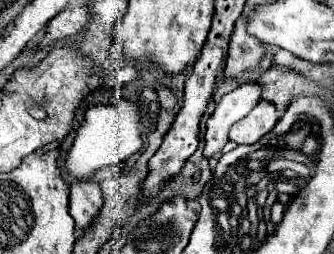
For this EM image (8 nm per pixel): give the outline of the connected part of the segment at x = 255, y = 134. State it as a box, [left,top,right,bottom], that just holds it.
[229,99,279,145]

